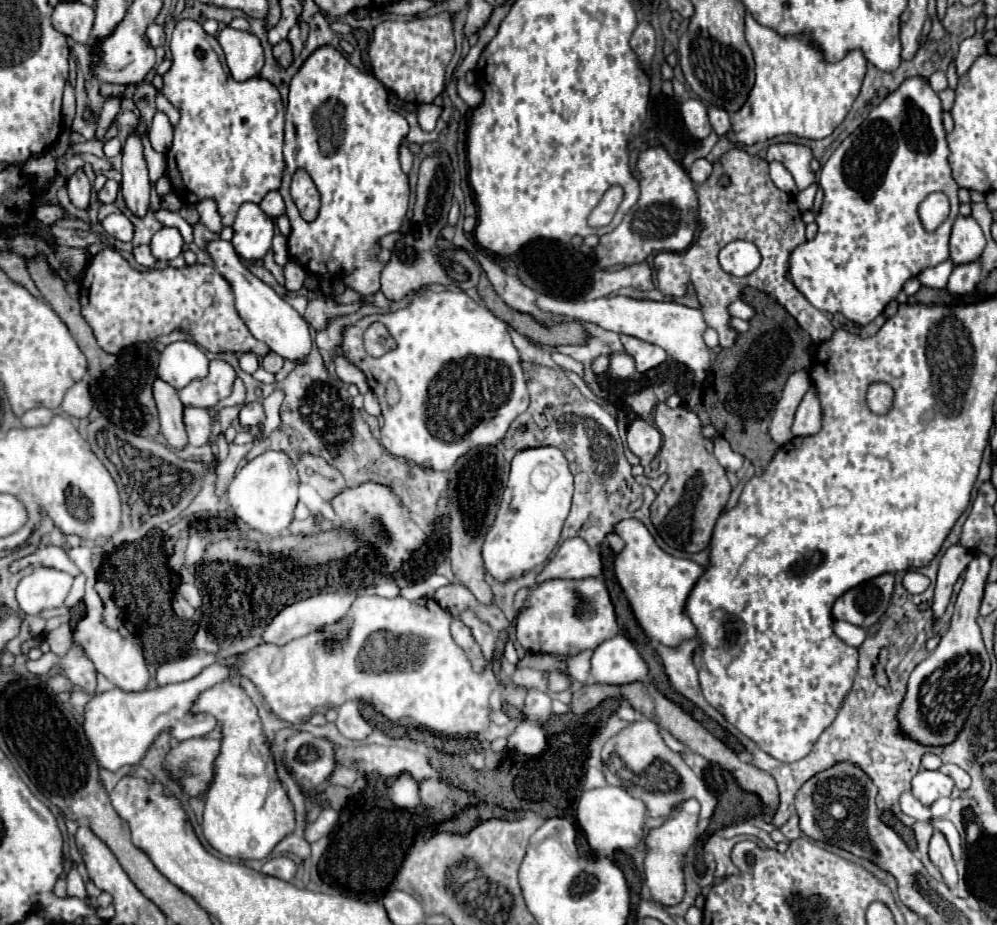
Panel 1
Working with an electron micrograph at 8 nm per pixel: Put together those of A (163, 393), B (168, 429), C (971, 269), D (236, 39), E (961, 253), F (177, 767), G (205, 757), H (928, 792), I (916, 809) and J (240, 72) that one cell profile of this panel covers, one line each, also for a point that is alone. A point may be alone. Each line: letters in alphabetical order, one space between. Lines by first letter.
A B
C
D J
E
F G
H
I

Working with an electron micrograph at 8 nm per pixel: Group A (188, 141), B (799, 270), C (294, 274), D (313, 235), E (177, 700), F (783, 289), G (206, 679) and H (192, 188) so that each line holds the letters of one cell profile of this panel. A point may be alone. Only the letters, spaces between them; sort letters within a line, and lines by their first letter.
A H
B
C
D
E G
F

